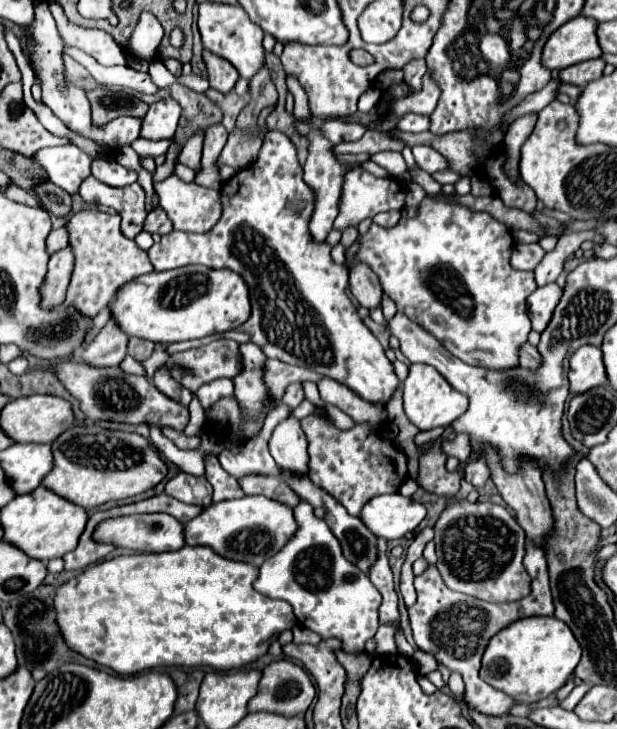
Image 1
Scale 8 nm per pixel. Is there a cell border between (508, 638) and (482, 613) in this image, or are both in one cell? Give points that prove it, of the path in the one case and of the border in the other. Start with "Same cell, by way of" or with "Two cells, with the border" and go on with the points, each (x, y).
Two cells, with the border (481, 667), (484, 650), (494, 634), (506, 628), (508, 624), (520, 620), (520, 618), (541, 616)

